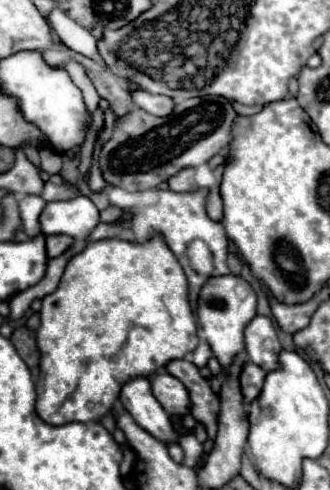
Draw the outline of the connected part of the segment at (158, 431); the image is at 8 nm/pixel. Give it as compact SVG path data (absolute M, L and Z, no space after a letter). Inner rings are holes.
M133 377L131 381L127 381L121 387L119 401L131 413L135 423L149 431L155 439L163 443L177 441L177 433L171 427L169 415L163 411L159 401L155 401L147 377Z

